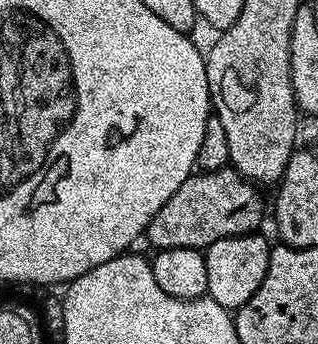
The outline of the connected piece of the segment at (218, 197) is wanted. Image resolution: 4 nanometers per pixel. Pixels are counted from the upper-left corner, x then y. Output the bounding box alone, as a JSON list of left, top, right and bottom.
[145,166,263,250]

